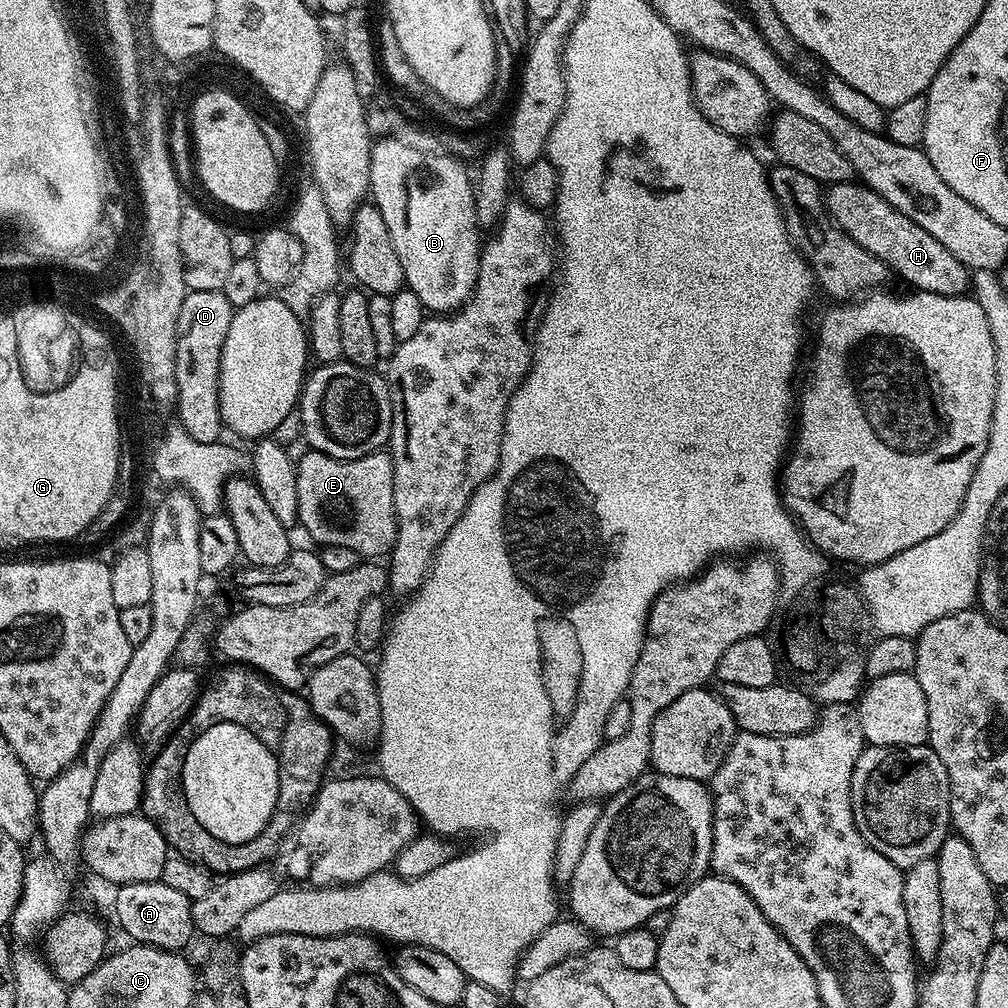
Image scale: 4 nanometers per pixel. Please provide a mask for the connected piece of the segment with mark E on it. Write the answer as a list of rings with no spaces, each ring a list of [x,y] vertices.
[[[311,450],[305,451],[304,457],[296,460],[296,477],[298,478],[298,514],[300,515],[298,524],[305,528],[314,539],[317,545],[333,544],[334,546],[346,546],[354,550],[361,558],[384,558],[389,555],[396,541],[396,511],[394,510],[394,470],[392,469],[392,458],[387,451],[371,452],[368,456],[363,456],[357,460],[335,460],[333,456],[327,456],[321,452]]]

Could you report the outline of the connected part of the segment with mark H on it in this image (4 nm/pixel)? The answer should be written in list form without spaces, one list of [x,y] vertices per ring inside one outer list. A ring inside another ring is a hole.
[[[845,182],[842,184],[833,184],[827,189],[826,203],[828,213],[832,215],[832,220],[840,227],[843,232],[862,250],[874,254],[893,273],[896,272],[917,292],[929,292],[930,294],[942,294],[943,296],[962,296],[970,288],[970,269],[938,238],[926,234],[918,222],[906,218],[886,198],[879,196],[877,192],[872,192],[865,184],[859,182]]]

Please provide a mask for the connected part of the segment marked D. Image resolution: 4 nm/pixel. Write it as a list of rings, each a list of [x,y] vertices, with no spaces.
[[[223,290],[189,291],[182,302],[182,310],[178,310],[178,330],[176,331],[176,357],[174,358],[174,370],[178,382],[178,394],[176,395],[175,415],[178,423],[185,428],[190,438],[197,442],[214,443],[221,439],[220,432],[225,431],[224,419],[220,413],[220,359],[222,358],[222,342],[226,342],[226,333],[230,330],[233,306],[226,298]]]

